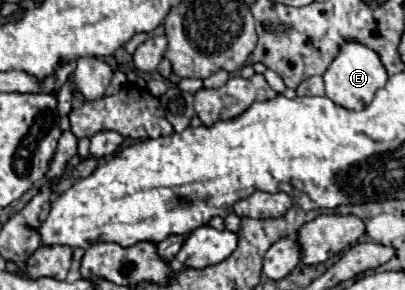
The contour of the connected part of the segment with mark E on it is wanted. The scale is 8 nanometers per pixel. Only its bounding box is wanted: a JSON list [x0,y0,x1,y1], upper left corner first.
[323,40,387,110]

